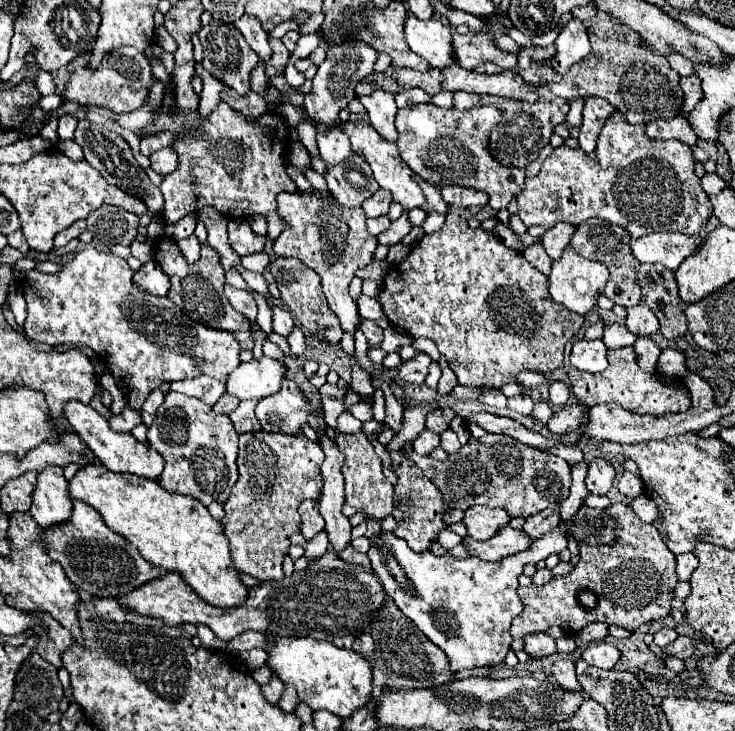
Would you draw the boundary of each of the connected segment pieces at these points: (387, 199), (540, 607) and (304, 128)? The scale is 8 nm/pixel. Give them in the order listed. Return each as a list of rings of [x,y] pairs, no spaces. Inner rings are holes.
[[[380,188],[374,196],[370,196],[368,200],[362,202],[362,210],[366,212],[368,218],[378,218],[388,214],[388,206],[392,202],[392,194],[388,194],[388,190]]]
[[[614,504],[608,506],[608,514],[612,514],[618,520],[618,544],[616,546],[588,546],[582,544],[580,546],[580,562],[574,566],[574,570],[566,576],[556,576],[552,578],[548,584],[544,586],[534,586],[530,584],[528,588],[518,588],[518,596],[524,602],[524,612],[512,622],[510,634],[514,638],[522,638],[526,634],[534,634],[534,632],[544,632],[550,626],[560,626],[566,634],[576,634],[580,632],[586,624],[590,622],[604,622],[604,624],[616,624],[622,626],[630,632],[634,632],[640,624],[664,618],[670,614],[670,604],[674,598],[674,586],[678,582],[676,576],[676,556],[668,550],[668,546],[664,544],[664,540],[660,538],[660,534],[656,532],[656,528],[652,524],[644,524],[630,506],[624,504]],[[584,590],[590,590],[592,594],[596,594],[596,606],[594,608],[584,608],[580,604],[580,594]]]
[[[302,122],[296,126],[298,130],[298,136],[302,140],[302,144],[306,146],[306,150],[310,154],[318,154],[318,148],[316,148],[316,142],[314,142],[314,134],[316,134],[316,128],[310,124],[310,122]]]

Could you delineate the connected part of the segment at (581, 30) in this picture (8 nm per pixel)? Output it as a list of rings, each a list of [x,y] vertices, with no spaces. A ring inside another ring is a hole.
[[[578,18],[570,20],[556,38],[556,56],[550,60],[556,74],[566,74],[572,64],[580,62],[590,52],[590,40],[586,28]]]

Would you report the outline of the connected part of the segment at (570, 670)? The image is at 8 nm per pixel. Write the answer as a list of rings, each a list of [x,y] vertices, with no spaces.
[[[558,660],[552,667],[556,682],[566,690],[580,690],[575,672],[575,664],[570,660]]]

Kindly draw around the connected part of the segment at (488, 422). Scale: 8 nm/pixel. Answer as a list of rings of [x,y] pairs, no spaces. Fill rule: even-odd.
[[[476,412],[476,414],[470,414],[466,418],[466,422],[476,422],[478,426],[482,426],[486,432],[492,432],[492,434],[504,434],[504,436],[510,436],[518,442],[524,442],[528,446],[542,446],[542,448],[550,448],[558,442],[554,440],[548,440],[528,428],[524,428],[520,422],[512,420],[512,418],[506,418],[506,416],[496,416],[496,414],[490,414],[490,412]]]

